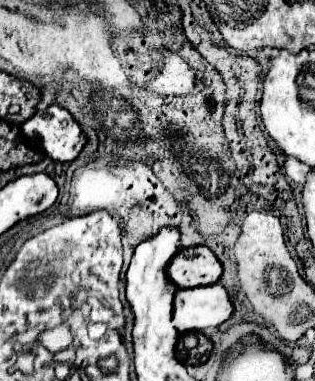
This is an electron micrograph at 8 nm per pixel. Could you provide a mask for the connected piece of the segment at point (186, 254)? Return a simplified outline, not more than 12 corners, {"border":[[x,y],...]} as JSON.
{"border":[[206,246],[182,248],[168,276],[180,288],[216,284],[222,264]]}

